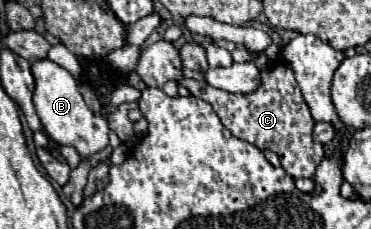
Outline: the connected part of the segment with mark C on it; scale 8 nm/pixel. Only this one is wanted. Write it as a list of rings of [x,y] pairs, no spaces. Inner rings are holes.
[[[274,61],[268,71],[262,73],[262,85],[252,95],[232,95],[226,91],[218,91],[208,83],[200,83],[194,79],[180,79],[180,85],[188,87],[194,97],[210,103],[216,115],[220,117],[222,125],[236,135],[238,139],[246,139],[252,145],[260,147],[262,151],[272,149],[278,153],[284,171],[298,179],[298,177],[312,177],[316,171],[316,163],[320,163],[322,153],[326,151],[320,143],[312,139],[314,119],[308,111],[308,105],[302,99],[298,83],[294,79],[292,69],[286,61]]]

